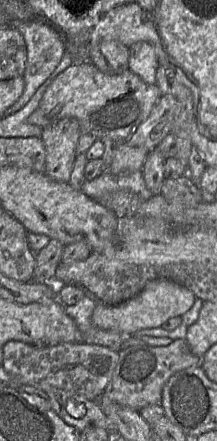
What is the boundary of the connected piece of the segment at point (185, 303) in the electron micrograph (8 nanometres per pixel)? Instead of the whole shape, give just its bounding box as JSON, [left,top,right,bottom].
[91,279,195,337]

